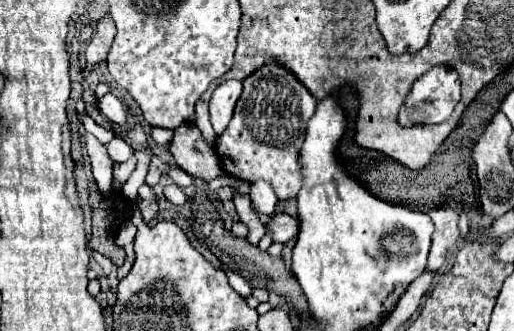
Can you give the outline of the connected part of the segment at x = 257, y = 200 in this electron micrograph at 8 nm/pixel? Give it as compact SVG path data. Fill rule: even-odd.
M253 182L249 198L251 198L251 204L257 212L267 214L267 216L271 216L275 212L277 196L275 196L273 188L267 182Z

